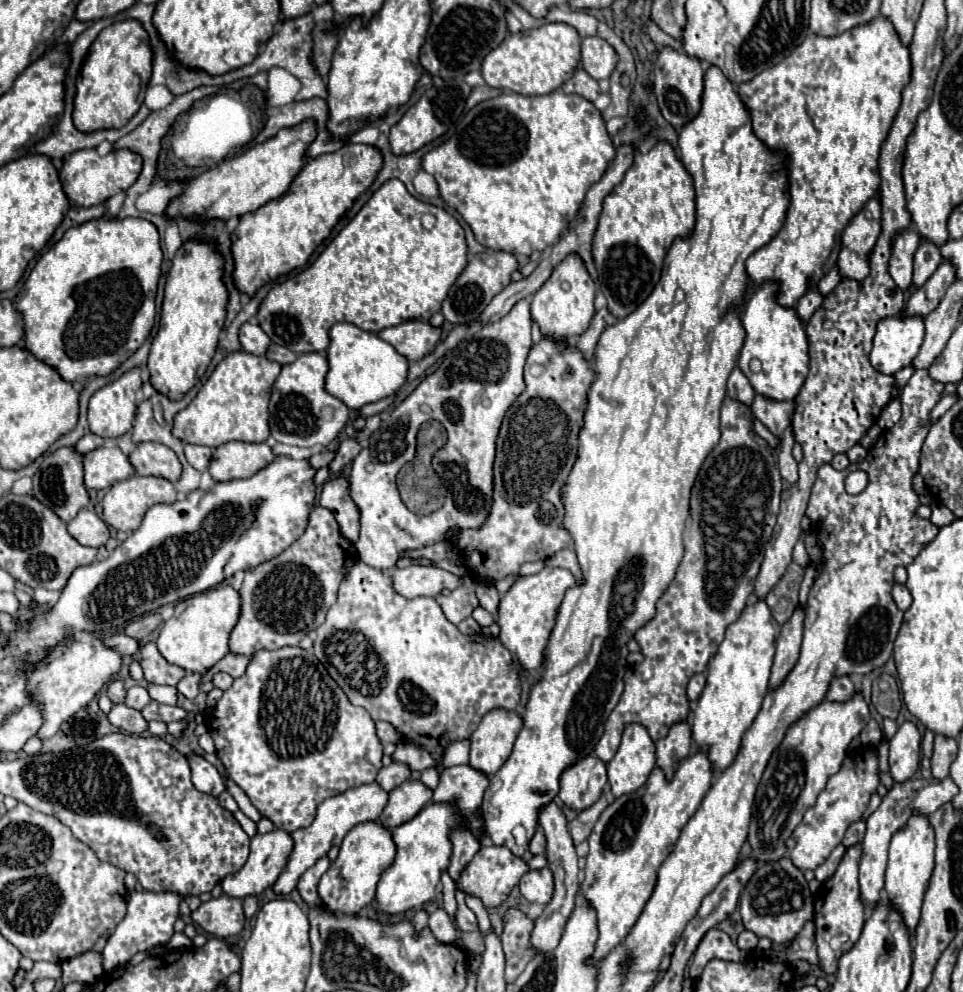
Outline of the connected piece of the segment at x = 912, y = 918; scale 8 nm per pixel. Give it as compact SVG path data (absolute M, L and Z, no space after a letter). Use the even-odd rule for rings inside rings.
M912 814L898 832L894 832L890 840L888 852L888 868L886 868L886 892L888 900L896 900L896 908L904 912L904 922L908 930L914 932L916 920L920 920L920 904L924 898L924 888L928 884L928 876L932 874L932 856L934 856L934 830L924 814Z

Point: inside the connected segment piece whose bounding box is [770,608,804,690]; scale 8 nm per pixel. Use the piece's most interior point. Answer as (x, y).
(788, 646)

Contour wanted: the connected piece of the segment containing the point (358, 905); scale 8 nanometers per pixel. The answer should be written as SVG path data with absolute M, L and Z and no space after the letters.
M364 822L354 826L342 846L338 858L330 864L328 872L322 876L318 884L320 898L324 900L324 906L330 912L342 912L342 914L358 914L364 906L368 906L374 900L376 884L386 868L392 866L396 856L396 844L392 840L392 832L384 828L378 822Z

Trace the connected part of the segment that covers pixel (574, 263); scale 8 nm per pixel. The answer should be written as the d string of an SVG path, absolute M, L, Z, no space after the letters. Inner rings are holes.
M568 254L550 274L550 278L542 284L542 288L534 294L532 300L532 320L540 324L540 332L552 334L556 340L568 340L574 334L582 334L592 316L594 316L594 294L596 284L592 282L582 258L578 254Z

